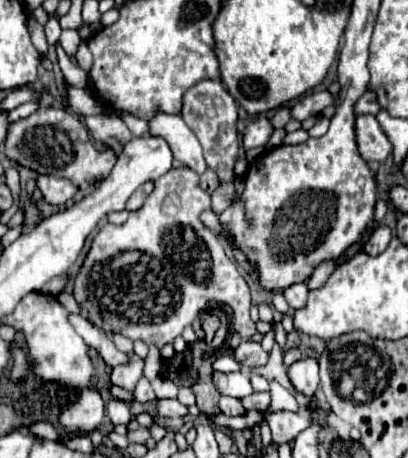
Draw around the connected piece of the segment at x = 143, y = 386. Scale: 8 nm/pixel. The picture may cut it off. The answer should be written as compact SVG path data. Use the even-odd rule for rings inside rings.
M142 377L134 389L134 399L136 401L156 401L156 395L154 395L154 389L150 385L150 381L146 377Z

